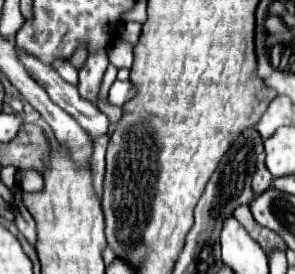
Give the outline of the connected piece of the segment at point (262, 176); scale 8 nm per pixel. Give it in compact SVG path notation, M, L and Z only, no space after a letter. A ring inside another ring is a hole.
M259 159L259 161L257 161L257 171L255 171L255 175L253 175L253 183L251 183L251 187L253 187L253 195L257 197L257 195L265 193L265 191L271 187L271 179L273 179L273 177L271 177L271 173L267 171L263 159Z

